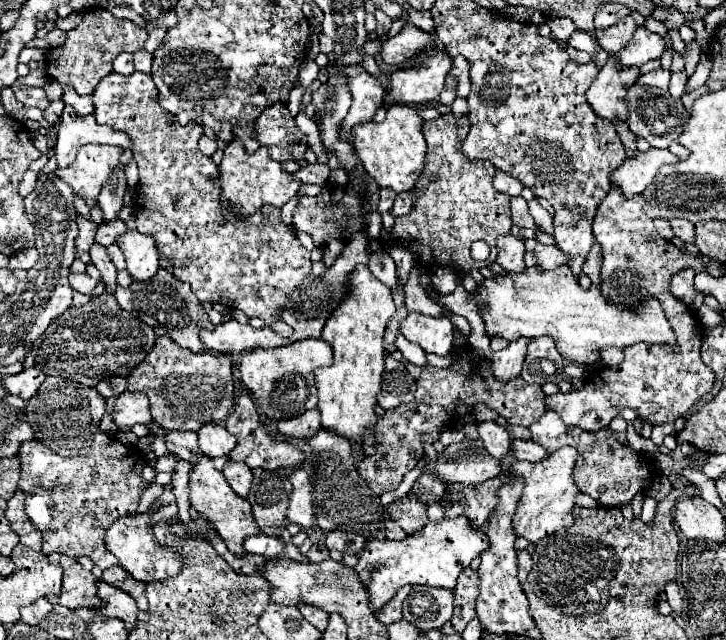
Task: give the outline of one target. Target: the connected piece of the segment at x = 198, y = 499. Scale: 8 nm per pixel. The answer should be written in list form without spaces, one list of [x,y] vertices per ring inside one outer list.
[[[199,457],[199,461],[195,463],[195,467],[191,469],[189,473],[189,487],[191,487],[191,493],[189,493],[189,499],[191,499],[191,505],[197,513],[201,513],[219,533],[219,537],[227,543],[229,551],[235,553],[237,557],[245,557],[245,549],[243,549],[243,541],[249,537],[249,535],[257,535],[261,533],[261,529],[257,527],[257,521],[253,517],[253,511],[251,511],[251,505],[247,499],[241,499],[237,493],[233,493],[233,489],[227,485],[227,479],[221,471],[217,471],[213,467],[213,461],[209,457]]]

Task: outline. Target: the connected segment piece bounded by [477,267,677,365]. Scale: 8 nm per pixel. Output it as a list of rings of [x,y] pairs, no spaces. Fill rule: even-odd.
[[[529,267],[521,273],[505,273],[497,275],[497,279],[485,279],[481,287],[477,287],[483,301],[487,301],[487,311],[483,311],[487,319],[487,333],[505,337],[507,341],[515,341],[517,337],[551,337],[561,351],[565,359],[571,359],[579,365],[591,365],[599,359],[601,351],[605,347],[629,347],[639,341],[645,343],[659,343],[659,345],[677,345],[677,339],[673,335],[673,329],[665,317],[665,311],[661,309],[659,301],[655,297],[647,297],[633,307],[619,305],[617,301],[607,299],[597,285],[591,285],[589,289],[583,289],[579,281],[575,279],[573,271],[569,267],[557,267],[555,271],[537,271],[537,267]]]

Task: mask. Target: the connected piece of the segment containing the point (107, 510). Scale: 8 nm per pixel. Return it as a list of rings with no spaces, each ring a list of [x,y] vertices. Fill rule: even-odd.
[[[97,429],[87,455],[61,457],[47,445],[41,445],[41,441],[31,439],[25,445],[21,445],[19,459],[21,459],[19,489],[25,493],[25,509],[29,513],[31,523],[43,533],[43,553],[49,555],[57,551],[69,557],[87,555],[101,569],[117,565],[117,557],[105,545],[105,531],[109,529],[109,525],[113,525],[117,517],[137,511],[139,499],[149,485],[141,477],[141,471],[147,465],[145,455],[135,445],[123,445],[117,437]]]

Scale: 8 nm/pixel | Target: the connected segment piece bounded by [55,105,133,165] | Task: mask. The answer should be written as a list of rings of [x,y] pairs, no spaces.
[[[65,105],[59,125],[59,135],[57,135],[57,145],[55,145],[57,163],[71,165],[75,161],[79,147],[87,143],[113,143],[133,151],[133,145],[123,131],[115,131],[109,125],[99,125],[93,117],[81,119],[73,111],[73,107]]]

